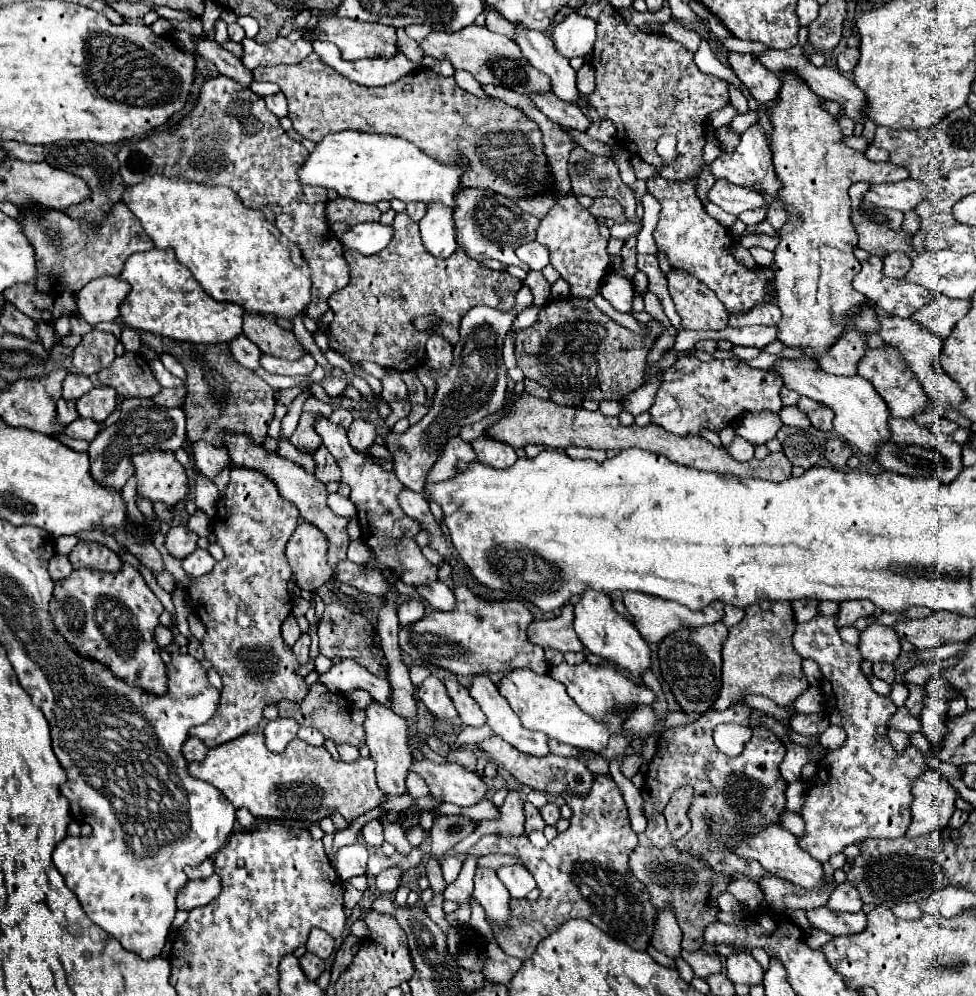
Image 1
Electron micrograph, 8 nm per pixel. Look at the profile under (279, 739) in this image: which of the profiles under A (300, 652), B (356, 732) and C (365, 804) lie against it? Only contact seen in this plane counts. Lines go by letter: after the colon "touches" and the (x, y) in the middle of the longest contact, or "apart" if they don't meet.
A: apart
B: touches (292, 718)
C: touches (271, 750)

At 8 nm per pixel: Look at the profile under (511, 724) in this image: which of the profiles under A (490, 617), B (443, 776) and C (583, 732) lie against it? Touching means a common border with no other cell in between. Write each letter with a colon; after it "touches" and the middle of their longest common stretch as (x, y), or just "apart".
A: touches (480, 674)
B: apart
C: touches (518, 715)

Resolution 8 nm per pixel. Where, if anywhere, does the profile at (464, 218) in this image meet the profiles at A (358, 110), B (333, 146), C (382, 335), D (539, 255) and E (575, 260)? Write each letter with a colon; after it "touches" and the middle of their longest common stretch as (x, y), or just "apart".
A: touches (490, 190)
B: touches (455, 198)
C: touches (467, 254)
D: touches (519, 246)
E: touches (537, 229)

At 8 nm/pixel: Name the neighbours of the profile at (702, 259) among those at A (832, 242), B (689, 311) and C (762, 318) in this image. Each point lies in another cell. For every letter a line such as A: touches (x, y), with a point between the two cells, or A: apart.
A: touches (774, 274)
B: touches (706, 286)
C: touches (752, 307)

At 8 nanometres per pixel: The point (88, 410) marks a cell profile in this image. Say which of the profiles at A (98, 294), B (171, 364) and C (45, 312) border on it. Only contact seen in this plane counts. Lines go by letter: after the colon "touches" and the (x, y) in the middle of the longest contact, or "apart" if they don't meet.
A: apart
B: apart
C: apart

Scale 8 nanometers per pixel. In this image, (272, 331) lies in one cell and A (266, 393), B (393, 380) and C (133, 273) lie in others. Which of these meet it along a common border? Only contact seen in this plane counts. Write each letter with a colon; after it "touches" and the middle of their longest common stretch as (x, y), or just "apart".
A: apart
B: apart
C: touches (243, 322)

